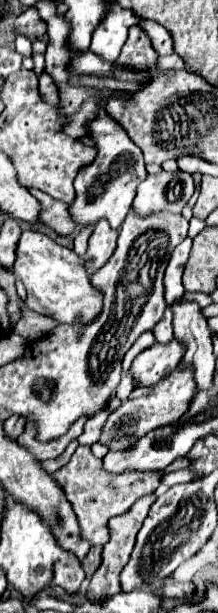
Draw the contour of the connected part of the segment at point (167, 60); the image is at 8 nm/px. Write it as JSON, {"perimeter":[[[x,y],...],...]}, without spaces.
{"perimeter":[[[177,54],[159,56],[159,70],[177,70],[177,68],[185,68],[183,60],[179,60]]]}

